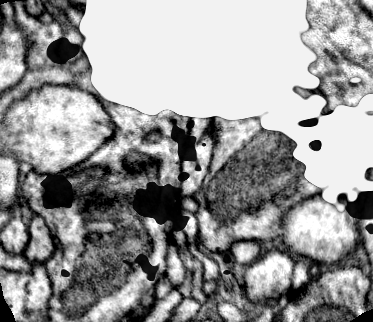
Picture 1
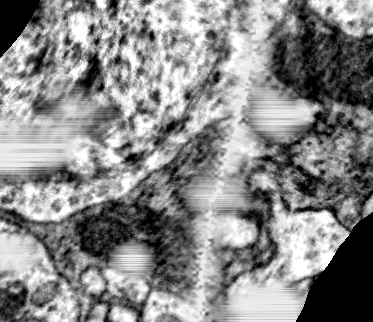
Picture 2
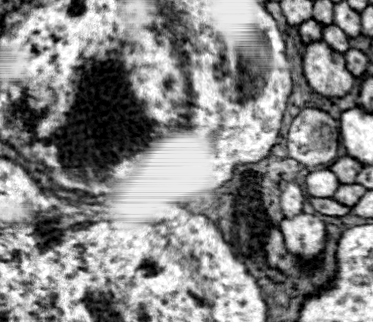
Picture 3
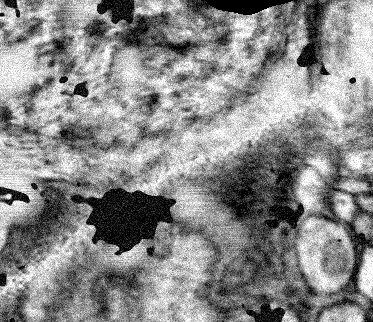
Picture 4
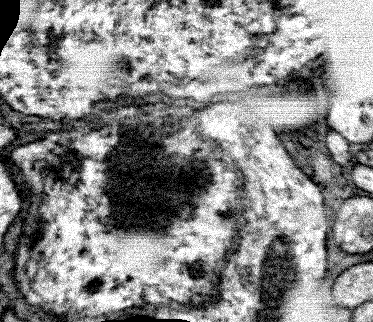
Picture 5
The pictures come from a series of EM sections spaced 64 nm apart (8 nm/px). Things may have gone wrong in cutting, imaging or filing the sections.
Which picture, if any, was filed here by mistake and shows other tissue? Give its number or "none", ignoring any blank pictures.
1

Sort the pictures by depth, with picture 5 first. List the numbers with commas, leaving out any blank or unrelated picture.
5, 3, 4, 2

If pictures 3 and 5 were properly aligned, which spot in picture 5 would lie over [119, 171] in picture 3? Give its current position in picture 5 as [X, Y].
[166, 142]

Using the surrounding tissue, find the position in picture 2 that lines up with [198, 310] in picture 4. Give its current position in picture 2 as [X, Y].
[271, 221]

